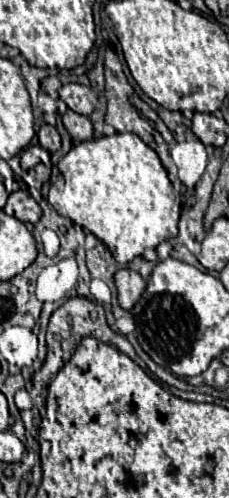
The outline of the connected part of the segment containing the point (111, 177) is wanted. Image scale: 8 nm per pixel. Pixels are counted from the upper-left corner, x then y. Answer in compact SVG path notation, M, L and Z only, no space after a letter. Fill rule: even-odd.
M116 133L74 145L60 161L60 179L50 187L48 201L64 217L70 217L80 227L94 233L112 253L112 257L126 265L146 249L156 249L162 241L178 235L182 204L176 200L166 169L158 155L134 133Z

